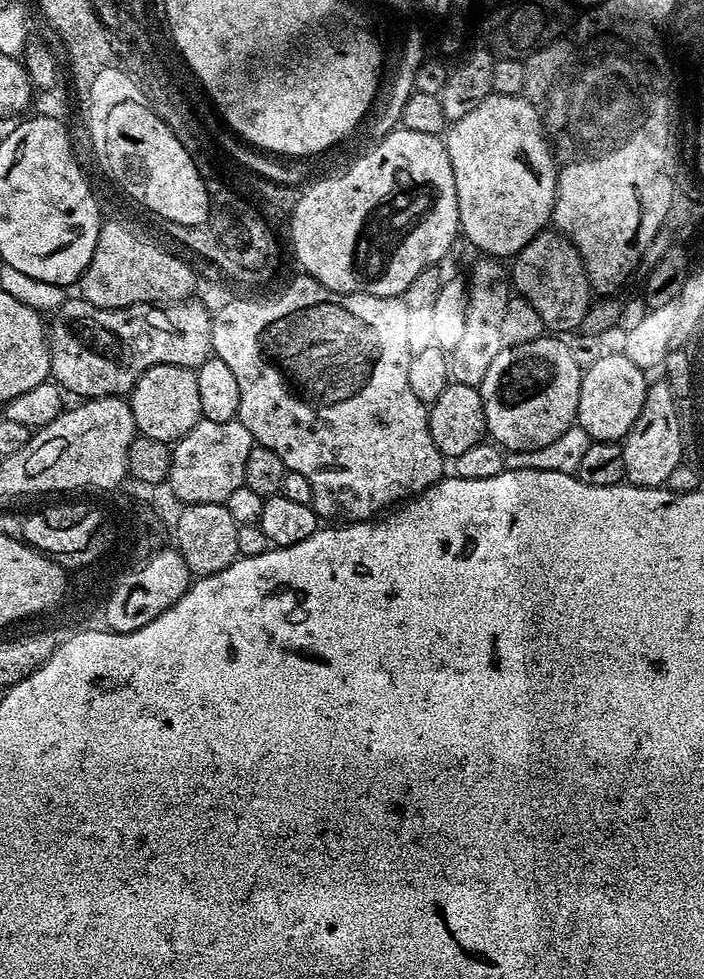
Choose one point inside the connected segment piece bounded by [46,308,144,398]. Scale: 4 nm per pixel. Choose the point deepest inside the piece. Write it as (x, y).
(78, 366)

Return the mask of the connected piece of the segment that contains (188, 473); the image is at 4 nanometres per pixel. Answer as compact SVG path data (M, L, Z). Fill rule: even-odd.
M202 418L181 440L175 441L166 483L183 505L224 504L234 490L244 486L246 458L253 447L250 430L239 419L219 424Z

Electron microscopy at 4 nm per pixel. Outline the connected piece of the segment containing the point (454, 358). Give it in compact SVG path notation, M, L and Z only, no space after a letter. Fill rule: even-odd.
M482 256L476 261L467 275L468 306L464 318L462 341L450 353L449 377L460 385L479 387L490 362L501 351L500 316L510 295L510 282L507 269L497 259Z

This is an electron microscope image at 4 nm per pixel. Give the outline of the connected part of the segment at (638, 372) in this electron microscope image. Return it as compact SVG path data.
M601 358L580 377L578 427L588 432L589 441L623 441L632 431L636 416L642 414L646 391L646 372L625 358Z

